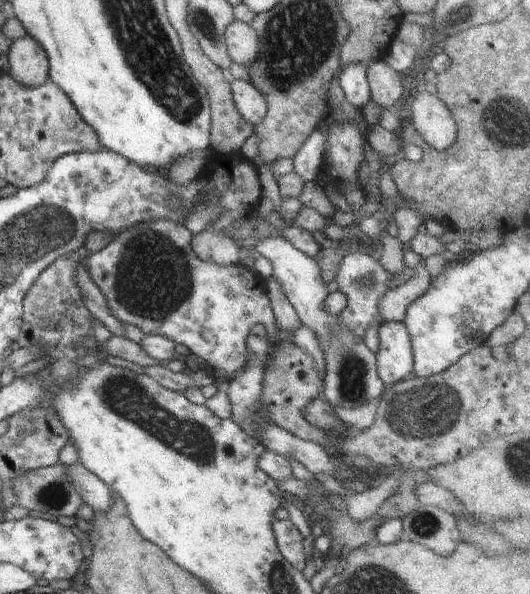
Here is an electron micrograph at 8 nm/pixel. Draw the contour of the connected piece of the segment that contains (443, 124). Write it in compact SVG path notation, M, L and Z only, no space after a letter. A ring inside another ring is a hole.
M425 91L417 95L407 115L430 147L447 150L455 144L458 133L455 117L446 101L436 93Z

